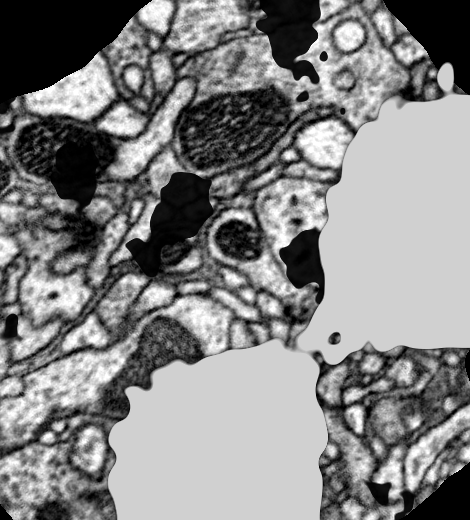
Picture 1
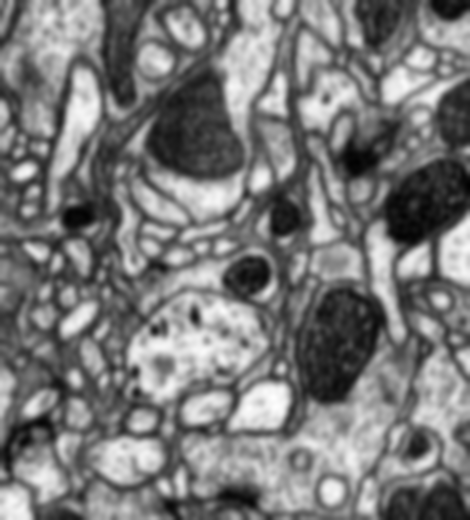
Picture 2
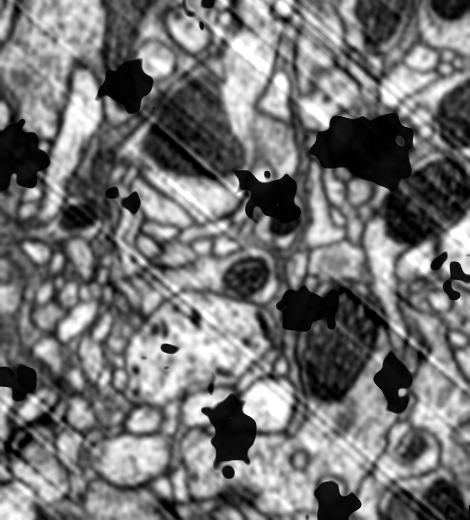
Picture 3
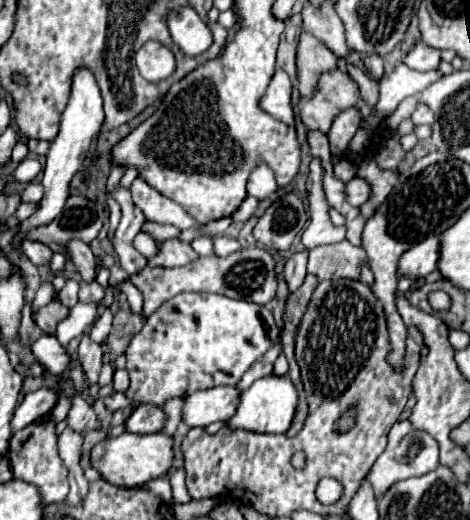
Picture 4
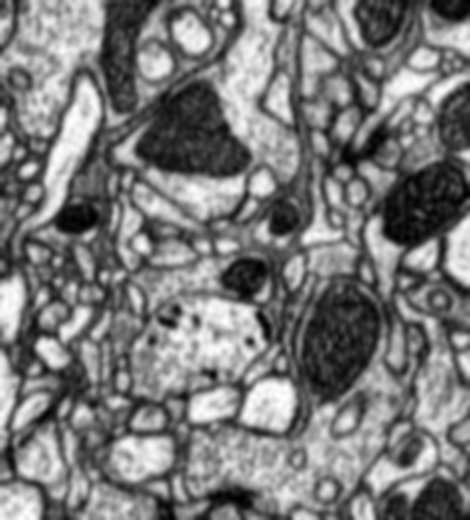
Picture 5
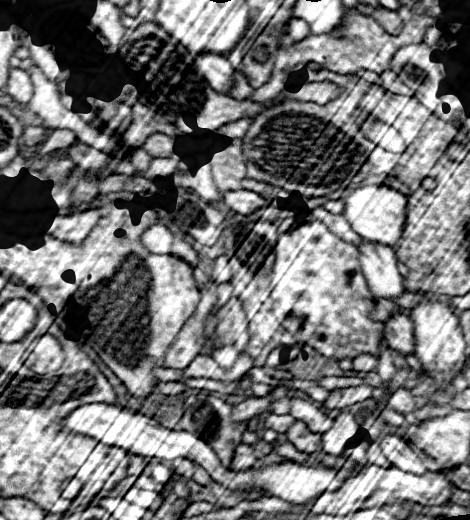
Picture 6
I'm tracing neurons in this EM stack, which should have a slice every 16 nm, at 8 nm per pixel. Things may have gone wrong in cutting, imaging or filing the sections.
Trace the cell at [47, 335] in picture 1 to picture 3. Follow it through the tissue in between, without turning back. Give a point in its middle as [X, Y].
[312, 56]

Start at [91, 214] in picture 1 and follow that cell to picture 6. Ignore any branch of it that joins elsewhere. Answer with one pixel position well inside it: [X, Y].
[157, 145]

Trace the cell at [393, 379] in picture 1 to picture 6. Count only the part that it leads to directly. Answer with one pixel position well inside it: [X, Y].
[305, 440]

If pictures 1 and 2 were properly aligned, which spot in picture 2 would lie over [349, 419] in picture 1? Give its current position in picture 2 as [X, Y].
[40, 244]

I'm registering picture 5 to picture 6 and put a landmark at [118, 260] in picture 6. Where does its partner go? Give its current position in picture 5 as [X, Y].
[244, 143]

